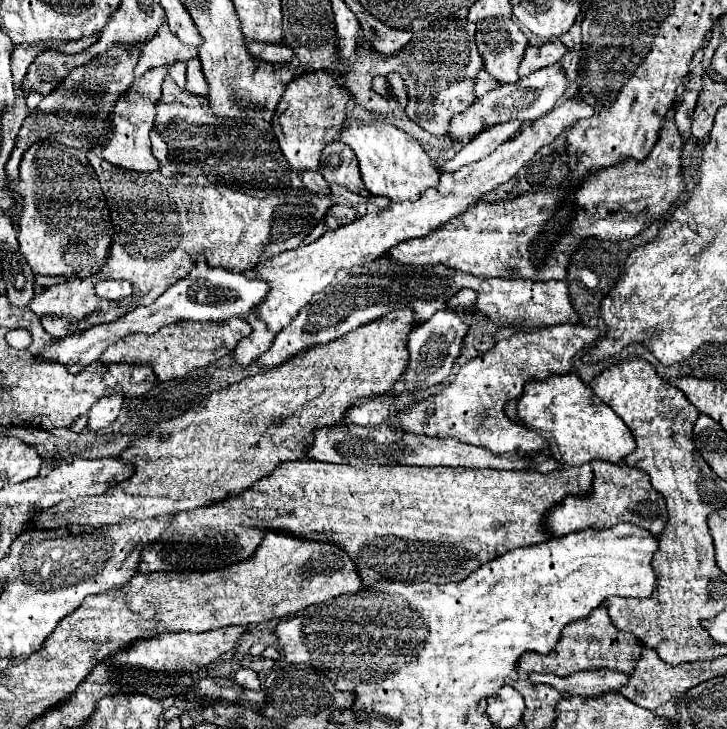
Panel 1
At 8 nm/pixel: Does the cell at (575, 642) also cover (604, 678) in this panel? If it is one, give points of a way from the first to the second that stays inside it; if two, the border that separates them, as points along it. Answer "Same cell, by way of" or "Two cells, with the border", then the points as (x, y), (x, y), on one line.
Two cells, with the border (527, 676), (530, 673), (541, 673), (567, 677), (578, 671), (601, 668), (631, 674)

